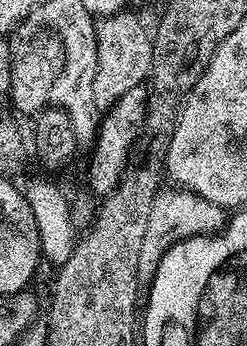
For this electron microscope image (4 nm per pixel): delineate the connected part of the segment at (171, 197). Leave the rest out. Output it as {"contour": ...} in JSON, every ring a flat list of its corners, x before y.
{"contour":[[162,189,151,208,151,220,147,224,147,236,143,236,143,248,139,252,139,276,143,280,152,279,154,272,157,271,157,266,161,263,161,257,176,242,181,242,185,238,193,238,197,234,212,236,218,230,225,228,226,221,226,207,213,204,211,200,203,200,203,196,192,194,190,190]]}

